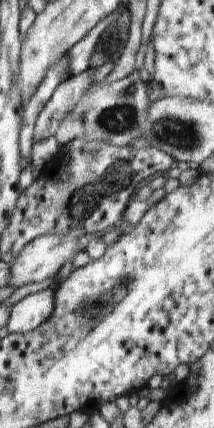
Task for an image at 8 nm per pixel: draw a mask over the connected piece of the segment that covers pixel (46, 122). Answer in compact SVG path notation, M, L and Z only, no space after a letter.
M89 68L85 72L67 78L58 86L37 118L32 144L55 135L65 116L71 112L71 108L91 88L95 70Z

